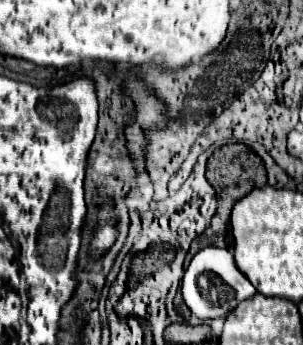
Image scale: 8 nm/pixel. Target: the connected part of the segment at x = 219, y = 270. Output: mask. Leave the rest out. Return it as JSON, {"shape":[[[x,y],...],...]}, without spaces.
{"shape":[[[210,245],[210,247],[204,247],[202,251],[198,251],[192,257],[192,261],[182,277],[182,297],[184,297],[186,305],[190,307],[192,315],[196,315],[200,319],[224,317],[230,311],[234,311],[234,307],[238,307],[238,303],[252,297],[254,293],[256,293],[256,289],[238,271],[238,267],[234,263],[234,253],[226,247]]]}

